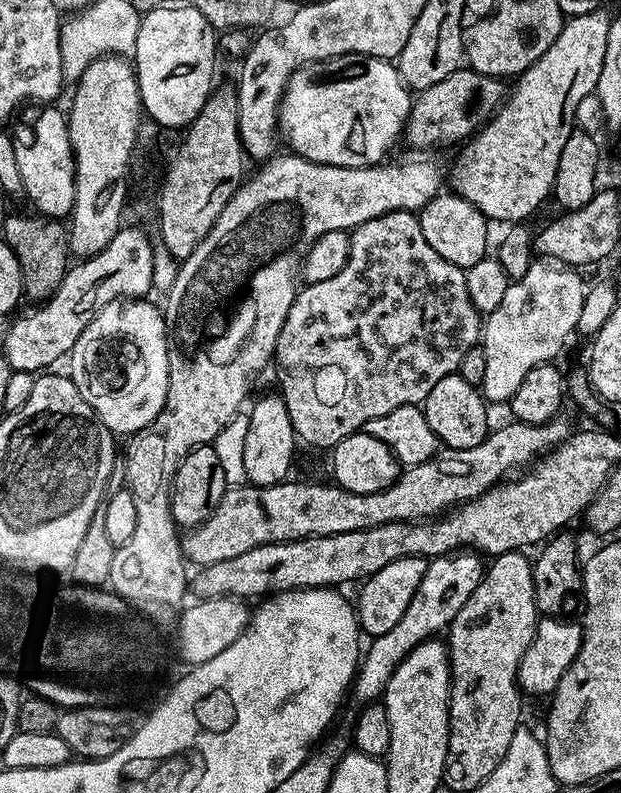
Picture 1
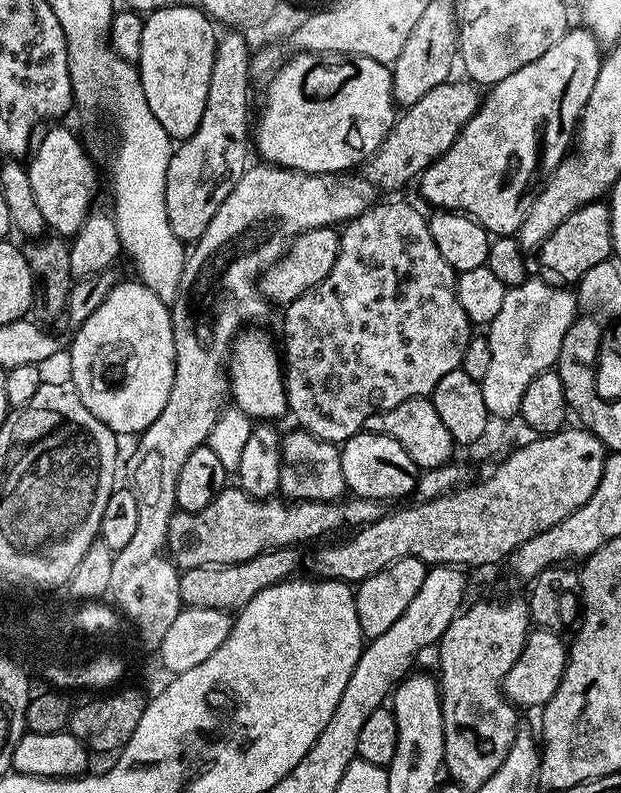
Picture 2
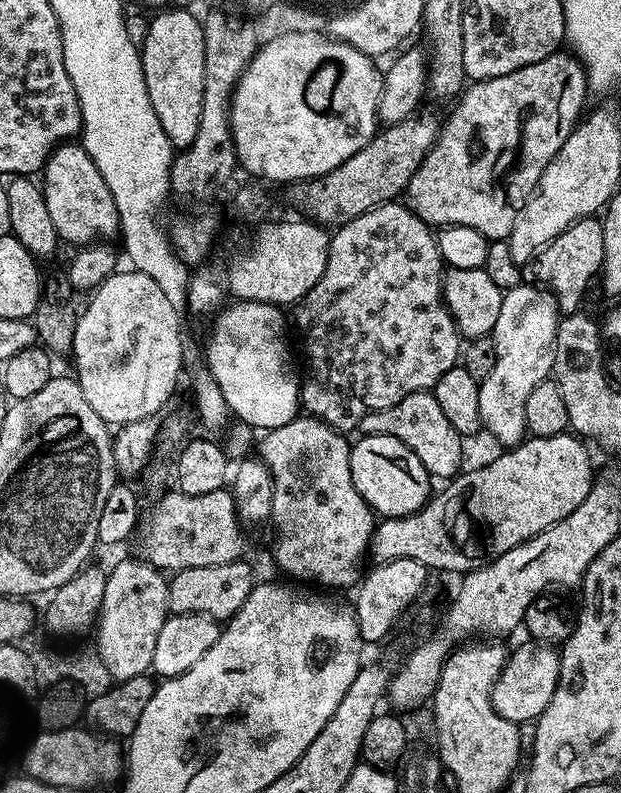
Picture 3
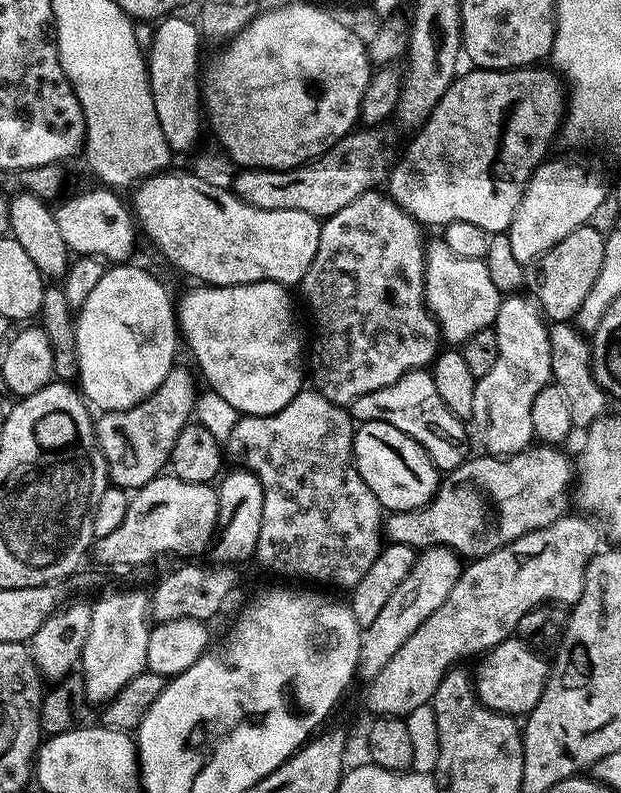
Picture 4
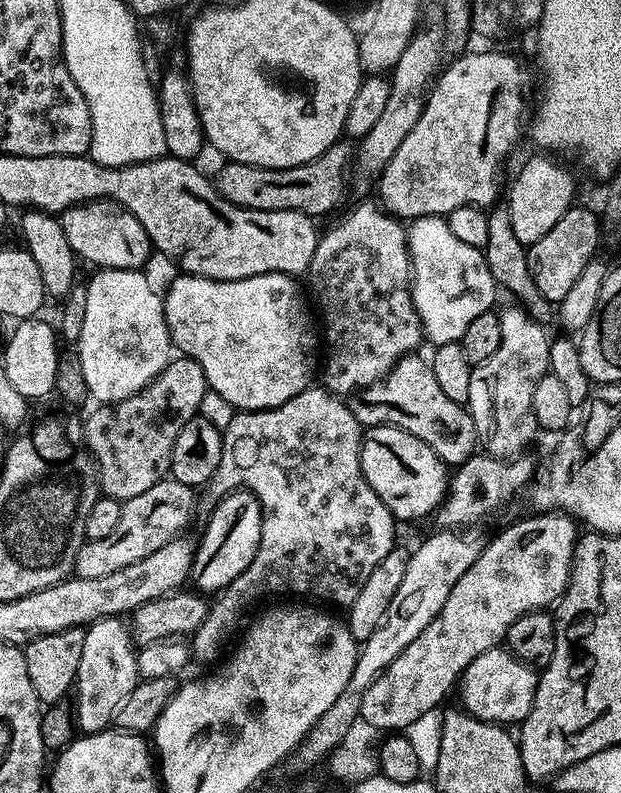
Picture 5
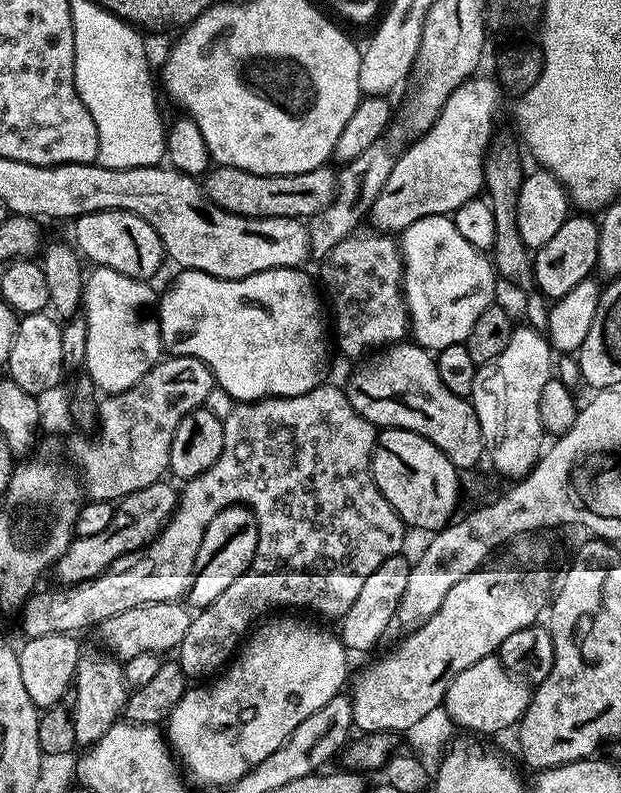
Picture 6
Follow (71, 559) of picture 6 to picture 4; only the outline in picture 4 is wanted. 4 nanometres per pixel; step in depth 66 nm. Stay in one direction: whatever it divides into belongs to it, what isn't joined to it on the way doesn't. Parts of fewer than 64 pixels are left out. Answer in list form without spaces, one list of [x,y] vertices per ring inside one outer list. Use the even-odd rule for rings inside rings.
[[[165,474],[128,493],[124,520],[110,534],[95,535],[85,554],[83,567],[120,568],[146,564],[164,554],[205,555],[220,523],[222,511],[213,485]]]

